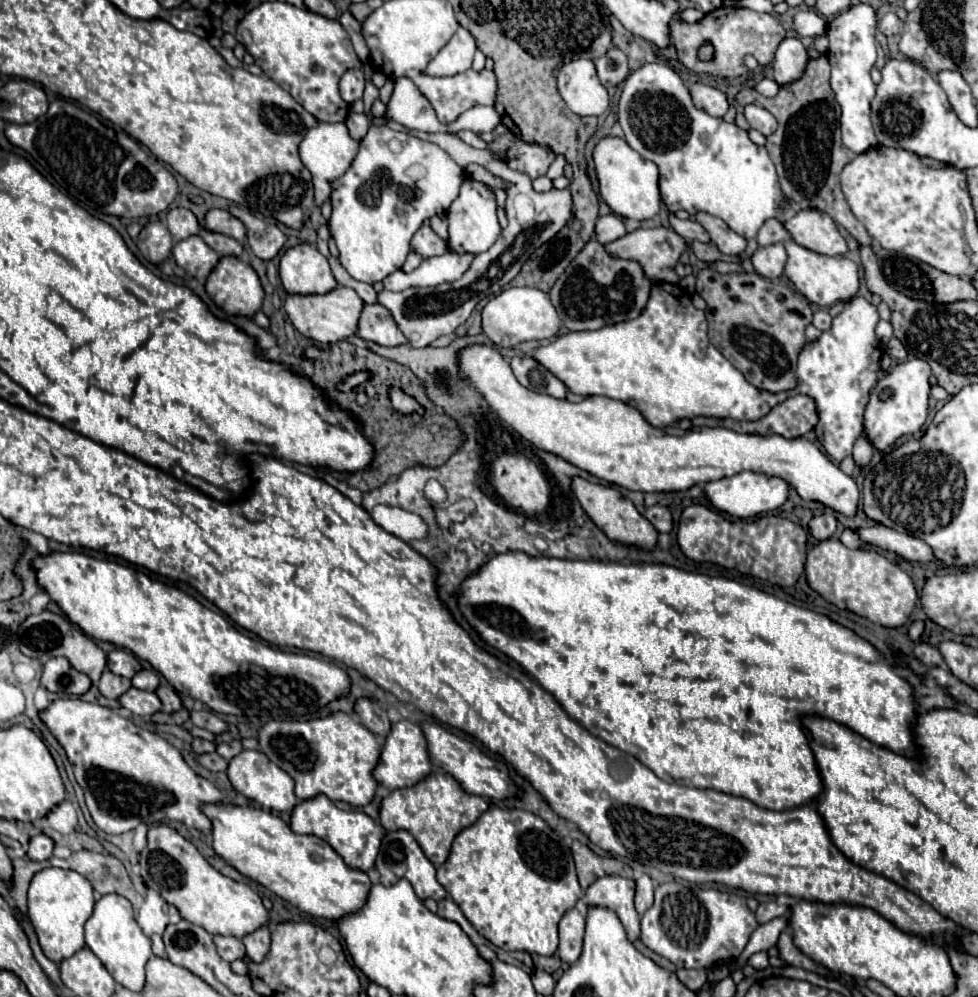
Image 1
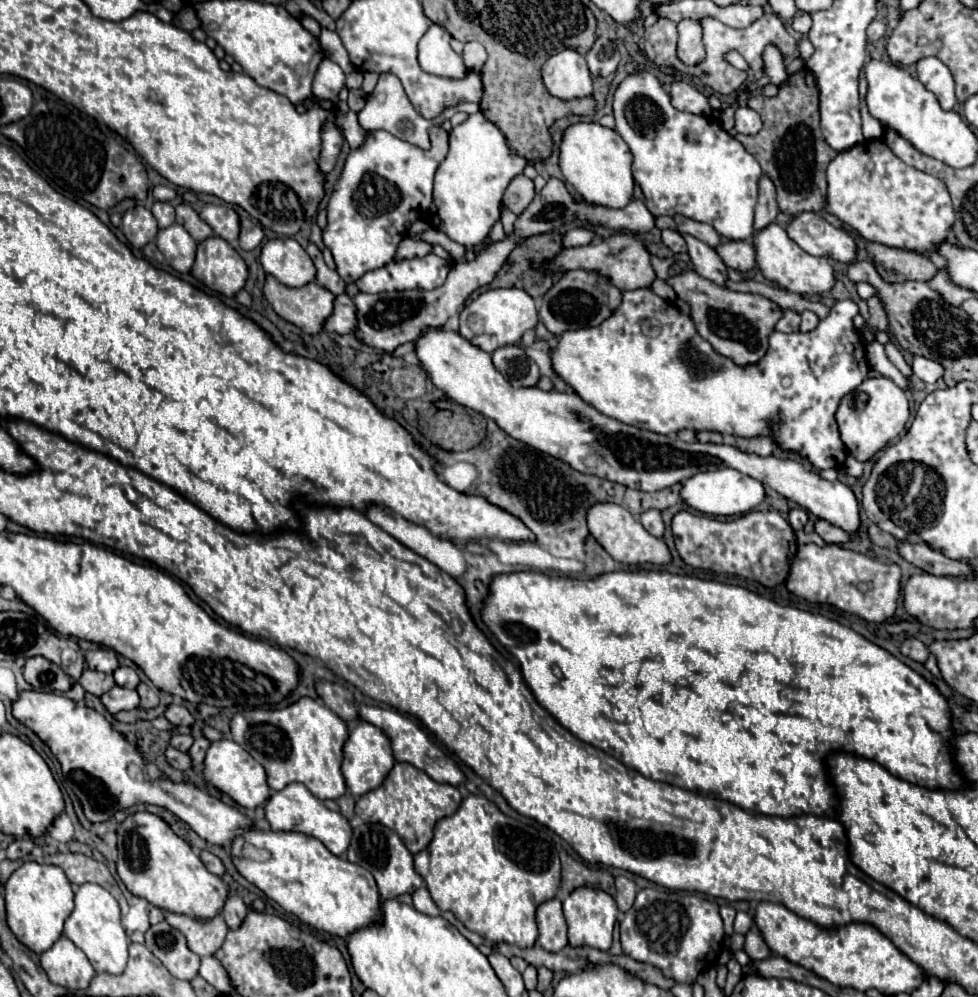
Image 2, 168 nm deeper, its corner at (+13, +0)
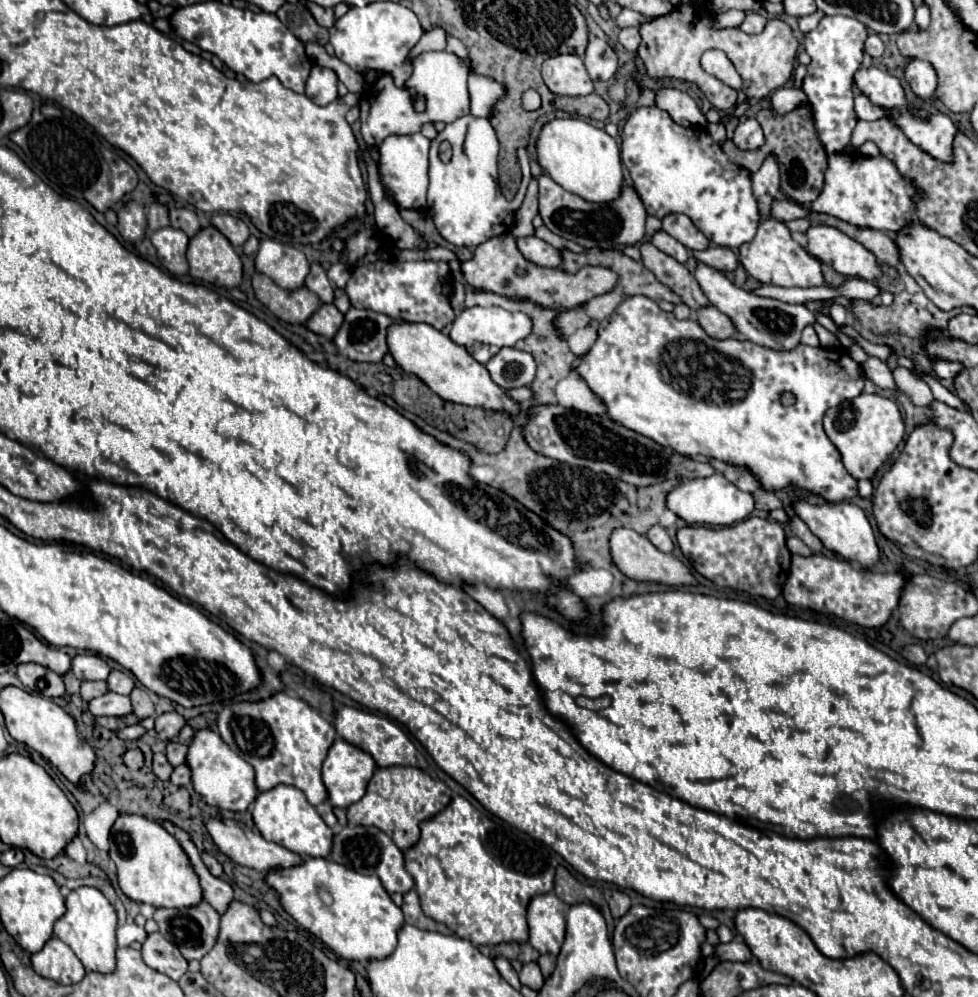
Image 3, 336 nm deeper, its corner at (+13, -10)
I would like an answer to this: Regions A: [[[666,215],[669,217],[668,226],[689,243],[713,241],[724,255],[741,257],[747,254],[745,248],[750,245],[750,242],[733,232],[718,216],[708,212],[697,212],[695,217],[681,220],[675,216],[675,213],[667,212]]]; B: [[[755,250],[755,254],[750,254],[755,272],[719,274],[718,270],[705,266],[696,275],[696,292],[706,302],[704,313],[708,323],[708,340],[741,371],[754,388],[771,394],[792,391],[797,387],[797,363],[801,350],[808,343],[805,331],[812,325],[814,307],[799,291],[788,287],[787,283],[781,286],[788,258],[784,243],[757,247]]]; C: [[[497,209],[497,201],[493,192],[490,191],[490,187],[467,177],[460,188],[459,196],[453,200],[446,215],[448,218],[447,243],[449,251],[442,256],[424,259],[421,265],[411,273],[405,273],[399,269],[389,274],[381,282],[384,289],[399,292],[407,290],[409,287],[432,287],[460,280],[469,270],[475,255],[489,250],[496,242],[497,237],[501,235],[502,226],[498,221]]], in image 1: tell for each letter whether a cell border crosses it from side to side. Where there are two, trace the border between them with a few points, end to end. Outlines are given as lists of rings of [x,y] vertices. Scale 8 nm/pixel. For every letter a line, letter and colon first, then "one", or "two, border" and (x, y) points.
A: two, border (693, 217), (708, 233), (710, 240)
B: two, border (755, 271), (768, 279), (780, 281)
C: two, border (449, 251), (472, 253), (474, 255)

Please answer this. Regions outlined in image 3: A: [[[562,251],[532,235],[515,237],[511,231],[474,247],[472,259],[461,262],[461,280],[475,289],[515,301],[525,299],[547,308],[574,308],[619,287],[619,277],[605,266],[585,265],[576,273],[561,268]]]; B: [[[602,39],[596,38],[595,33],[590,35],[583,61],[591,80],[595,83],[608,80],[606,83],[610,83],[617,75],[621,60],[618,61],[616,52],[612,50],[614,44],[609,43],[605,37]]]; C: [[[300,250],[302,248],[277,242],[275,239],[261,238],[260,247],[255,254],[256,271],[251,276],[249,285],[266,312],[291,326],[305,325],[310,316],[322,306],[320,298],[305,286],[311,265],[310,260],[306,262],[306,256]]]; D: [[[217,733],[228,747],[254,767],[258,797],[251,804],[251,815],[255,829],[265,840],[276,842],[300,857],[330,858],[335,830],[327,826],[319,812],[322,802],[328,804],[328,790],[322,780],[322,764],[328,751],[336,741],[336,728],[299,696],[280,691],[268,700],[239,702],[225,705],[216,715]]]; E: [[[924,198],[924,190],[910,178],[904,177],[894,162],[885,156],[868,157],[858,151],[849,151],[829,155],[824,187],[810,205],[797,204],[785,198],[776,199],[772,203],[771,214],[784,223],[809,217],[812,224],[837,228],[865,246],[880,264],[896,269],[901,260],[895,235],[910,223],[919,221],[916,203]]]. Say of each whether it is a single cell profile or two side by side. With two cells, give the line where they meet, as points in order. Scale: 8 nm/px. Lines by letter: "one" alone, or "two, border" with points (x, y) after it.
A: two, border (515, 237), (517, 249), (526, 258), (538, 265), (560, 267)
B: one
C: two, border (256, 271), (267, 275), (285, 289), (290, 290), (301, 285), (304, 286)
D: two, border (259, 793), (280, 783), (293, 785), (318, 808)
E: two, border (809, 217), (813, 212), (828, 213), (857, 227), (878, 229), (894, 235)

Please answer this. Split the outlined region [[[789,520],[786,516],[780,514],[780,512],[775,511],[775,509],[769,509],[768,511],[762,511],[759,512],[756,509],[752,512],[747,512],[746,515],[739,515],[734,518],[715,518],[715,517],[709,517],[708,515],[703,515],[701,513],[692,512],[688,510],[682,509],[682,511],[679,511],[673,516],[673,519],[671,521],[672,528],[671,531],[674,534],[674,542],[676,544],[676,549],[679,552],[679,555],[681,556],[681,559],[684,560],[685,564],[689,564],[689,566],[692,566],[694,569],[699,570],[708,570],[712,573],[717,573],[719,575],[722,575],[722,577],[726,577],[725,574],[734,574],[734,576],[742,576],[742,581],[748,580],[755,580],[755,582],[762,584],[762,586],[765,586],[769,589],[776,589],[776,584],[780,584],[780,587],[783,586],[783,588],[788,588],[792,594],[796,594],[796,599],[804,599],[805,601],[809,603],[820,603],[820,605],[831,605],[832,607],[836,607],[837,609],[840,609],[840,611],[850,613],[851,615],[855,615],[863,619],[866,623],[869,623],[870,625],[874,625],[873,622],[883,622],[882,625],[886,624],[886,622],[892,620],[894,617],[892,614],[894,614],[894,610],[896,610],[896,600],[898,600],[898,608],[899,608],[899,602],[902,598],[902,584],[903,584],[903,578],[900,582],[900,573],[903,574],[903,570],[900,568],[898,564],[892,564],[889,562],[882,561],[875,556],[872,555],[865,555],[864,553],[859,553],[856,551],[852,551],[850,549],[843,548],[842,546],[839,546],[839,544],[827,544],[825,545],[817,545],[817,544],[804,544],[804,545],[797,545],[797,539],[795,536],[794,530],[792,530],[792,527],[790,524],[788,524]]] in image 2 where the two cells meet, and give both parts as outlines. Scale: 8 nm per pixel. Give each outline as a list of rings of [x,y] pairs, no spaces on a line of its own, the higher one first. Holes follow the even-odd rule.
[[[682,509],[673,516],[671,521],[671,531],[674,534],[674,542],[676,549],[684,560],[685,564],[689,564],[694,569],[708,570],[726,577],[725,574],[734,574],[734,576],[742,576],[742,581],[755,580],[769,589],[776,589],[776,584],[780,587],[784,586],[790,570],[790,565],[794,554],[797,552],[797,539],[794,530],[786,516],[769,509],[768,511],[759,512],[756,509],[747,512],[746,515],[739,515],[734,518],[715,518],[703,515],[701,513],[692,512]]]
[[[804,544],[798,545],[796,551],[783,586],[784,589],[788,588],[792,594],[796,594],[796,599],[804,599],[809,603],[820,603],[820,605],[831,605],[840,611],[860,617],[870,625],[874,625],[873,622],[883,622],[882,625],[884,625],[894,618],[890,616],[896,610],[896,600],[898,600],[899,608],[903,594],[903,578],[900,582],[900,573],[903,574],[903,570],[898,564],[882,561],[872,555],[847,550],[839,544]]]

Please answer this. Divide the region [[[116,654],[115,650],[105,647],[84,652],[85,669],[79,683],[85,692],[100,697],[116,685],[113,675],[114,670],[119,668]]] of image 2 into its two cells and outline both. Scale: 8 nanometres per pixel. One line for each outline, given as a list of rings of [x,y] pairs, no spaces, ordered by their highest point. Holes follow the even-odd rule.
[[[99,647],[97,650],[84,652],[85,667],[105,674],[113,674],[119,668],[115,650]]]
[[[88,667],[83,669],[79,683],[82,688],[84,688],[85,692],[90,692],[90,694],[98,697],[108,692],[108,690],[111,690],[112,687],[116,685],[113,674],[105,674],[97,670],[91,670],[91,668]]]

